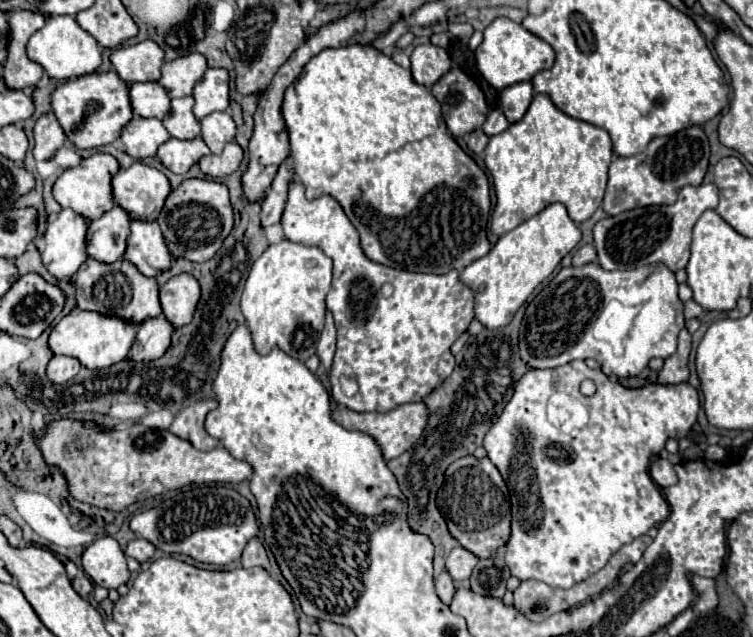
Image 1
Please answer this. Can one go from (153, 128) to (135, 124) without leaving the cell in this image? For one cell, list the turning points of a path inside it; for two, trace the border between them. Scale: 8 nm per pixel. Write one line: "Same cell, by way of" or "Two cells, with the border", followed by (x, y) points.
Same cell, by way of (145, 125)

